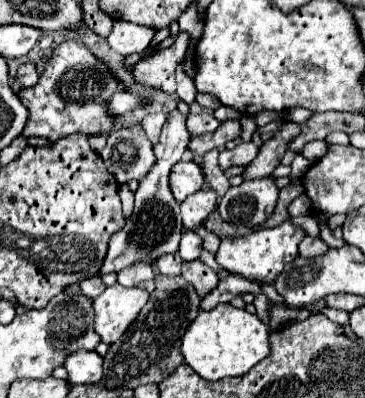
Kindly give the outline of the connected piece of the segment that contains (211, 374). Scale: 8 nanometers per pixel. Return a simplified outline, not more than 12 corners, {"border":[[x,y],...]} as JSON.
{"border":[[232,304],[200,310],[182,338],[204,380],[244,376],[268,326]]}

